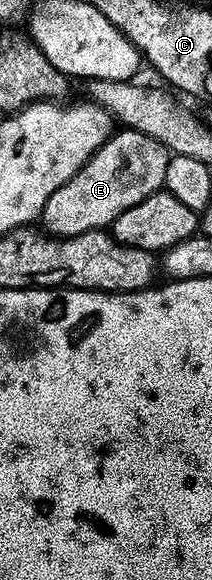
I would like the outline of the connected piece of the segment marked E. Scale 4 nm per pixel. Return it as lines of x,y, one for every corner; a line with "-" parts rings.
123,127
115,131
88,158
85,166
75,176
68,178
68,182
64,182
64,186
60,186
60,190
56,190
52,198
48,198
40,217
41,227
52,236
79,236
85,232
109,229
114,219
124,214
124,210
128,210
128,206
136,206
136,202
148,198
148,194
163,191
171,155
165,144
148,134
137,132
135,128

